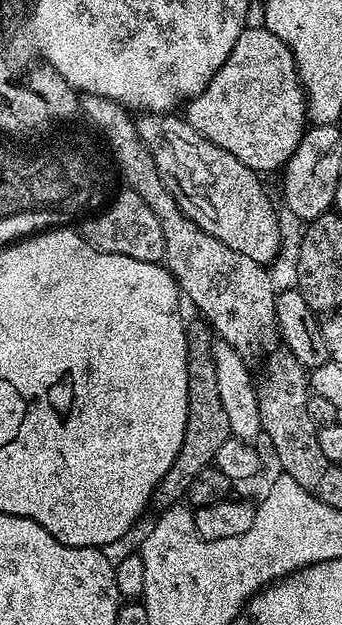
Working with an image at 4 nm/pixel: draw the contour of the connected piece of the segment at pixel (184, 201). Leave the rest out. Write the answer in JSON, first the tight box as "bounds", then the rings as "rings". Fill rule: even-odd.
{"bounds":[135,113,279,267],"rings":[[[145,113],[136,120],[135,126],[149,151],[153,155],[153,163],[157,163],[157,171],[163,176],[165,187],[177,199],[183,214],[197,227],[209,231],[221,243],[233,247],[233,251],[241,251],[241,255],[249,255],[257,264],[267,267],[270,261],[279,253],[279,217],[275,214],[275,205],[267,193],[262,193],[263,185],[260,174],[245,167],[241,159],[229,155],[217,143],[205,139],[193,126],[179,115],[164,115],[161,113]],[[219,193],[227,193],[219,201]]]}

